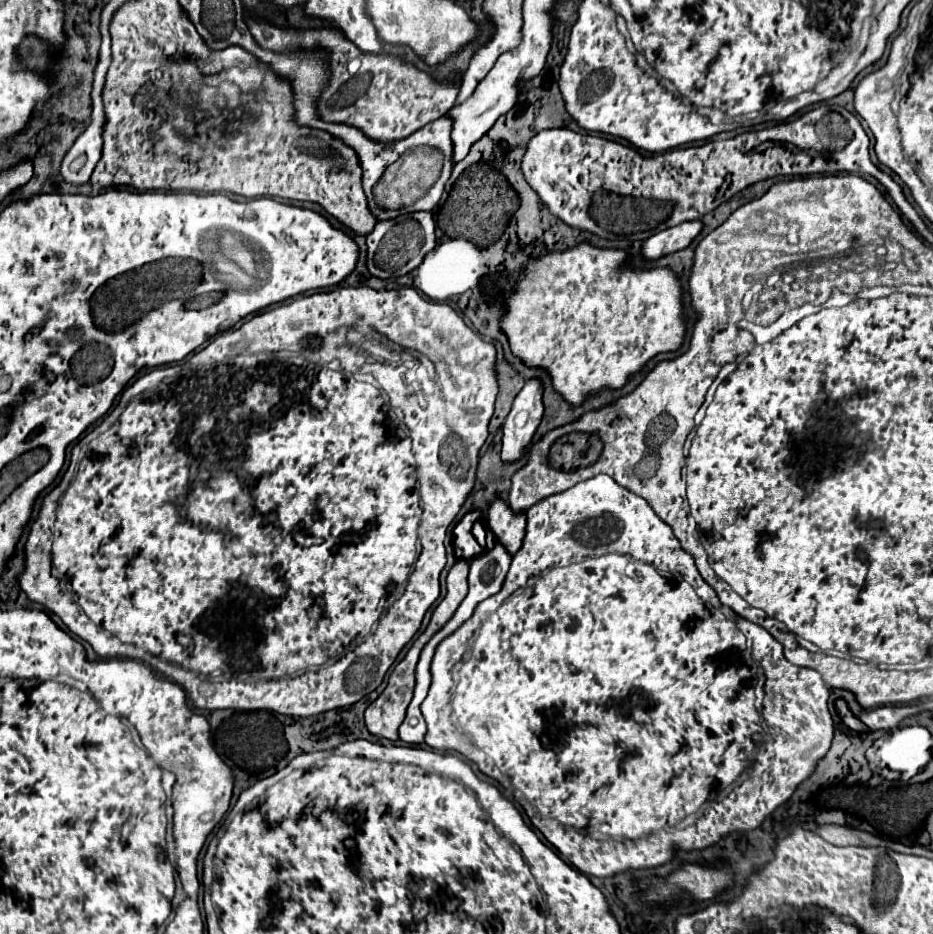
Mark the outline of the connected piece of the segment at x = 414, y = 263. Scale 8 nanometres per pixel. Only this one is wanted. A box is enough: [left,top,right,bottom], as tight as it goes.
[367,212,435,278]

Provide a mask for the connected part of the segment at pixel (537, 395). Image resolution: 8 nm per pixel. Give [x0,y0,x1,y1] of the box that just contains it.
[501,380,543,464]

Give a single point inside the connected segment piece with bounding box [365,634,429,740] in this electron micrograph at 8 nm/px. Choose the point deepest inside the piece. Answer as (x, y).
(383, 717)

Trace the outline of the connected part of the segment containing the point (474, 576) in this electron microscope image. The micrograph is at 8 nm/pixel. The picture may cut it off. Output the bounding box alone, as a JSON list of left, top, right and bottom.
[443,544,511,632]

